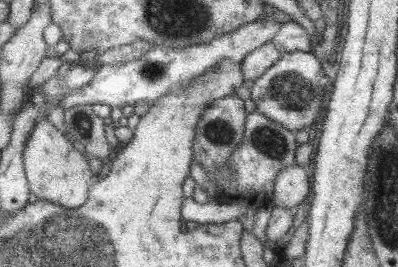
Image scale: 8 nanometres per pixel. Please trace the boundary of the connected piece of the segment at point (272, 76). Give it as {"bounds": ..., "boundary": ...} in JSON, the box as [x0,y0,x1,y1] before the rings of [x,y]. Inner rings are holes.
{"bounds":[250,50,327,132],"boundary":[[[301,50],[281,53],[276,64],[254,81],[250,92],[251,100],[256,104],[255,110],[292,132],[308,130],[315,124],[327,100],[327,87],[320,85],[324,76],[321,60],[314,53]]]}

